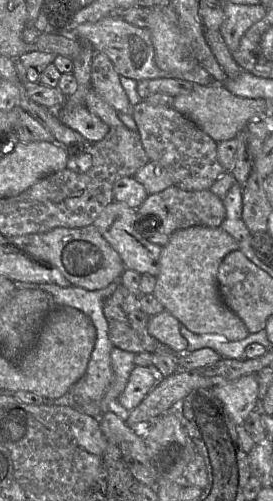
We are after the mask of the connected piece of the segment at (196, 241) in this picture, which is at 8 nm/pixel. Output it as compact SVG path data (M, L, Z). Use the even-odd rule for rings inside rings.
M194 226L186 229L181 229L174 232L170 236L169 242L162 247L161 255L160 255L160 268L159 272L156 276L156 284L154 291L152 292L156 299L162 304L164 309L170 312L178 321L183 324L187 329L196 334L212 334L216 335L222 339L226 339L229 341L239 341L245 339L249 335L249 331L245 325L245 323L238 317L232 310L230 310L222 301L219 295L218 290L218 281L217 281L217 273L218 268L224 257L232 251L239 250L237 241L227 232L225 232L220 227L206 227L206 226Z

